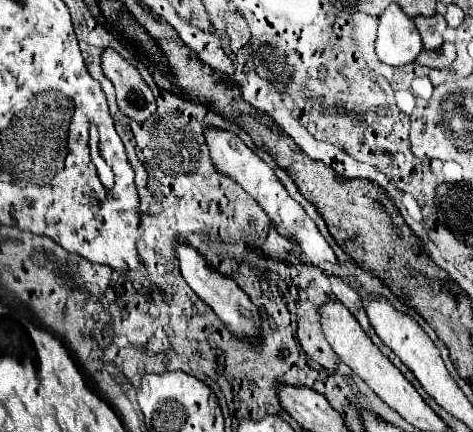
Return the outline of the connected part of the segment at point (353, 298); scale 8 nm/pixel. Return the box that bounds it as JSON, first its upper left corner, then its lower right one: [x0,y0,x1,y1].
[330,277,422,391]

